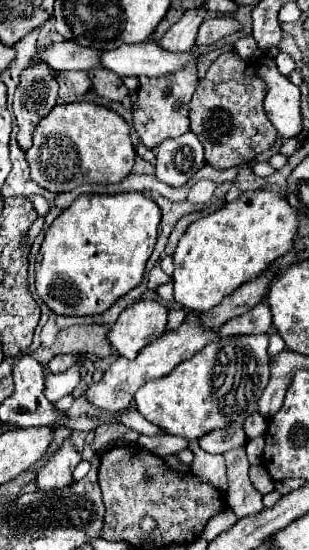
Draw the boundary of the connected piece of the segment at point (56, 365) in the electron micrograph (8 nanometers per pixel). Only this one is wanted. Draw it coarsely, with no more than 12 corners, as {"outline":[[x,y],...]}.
{"outline":[[75,355],[53,357],[47,363],[49,373],[63,373],[75,363]]}

